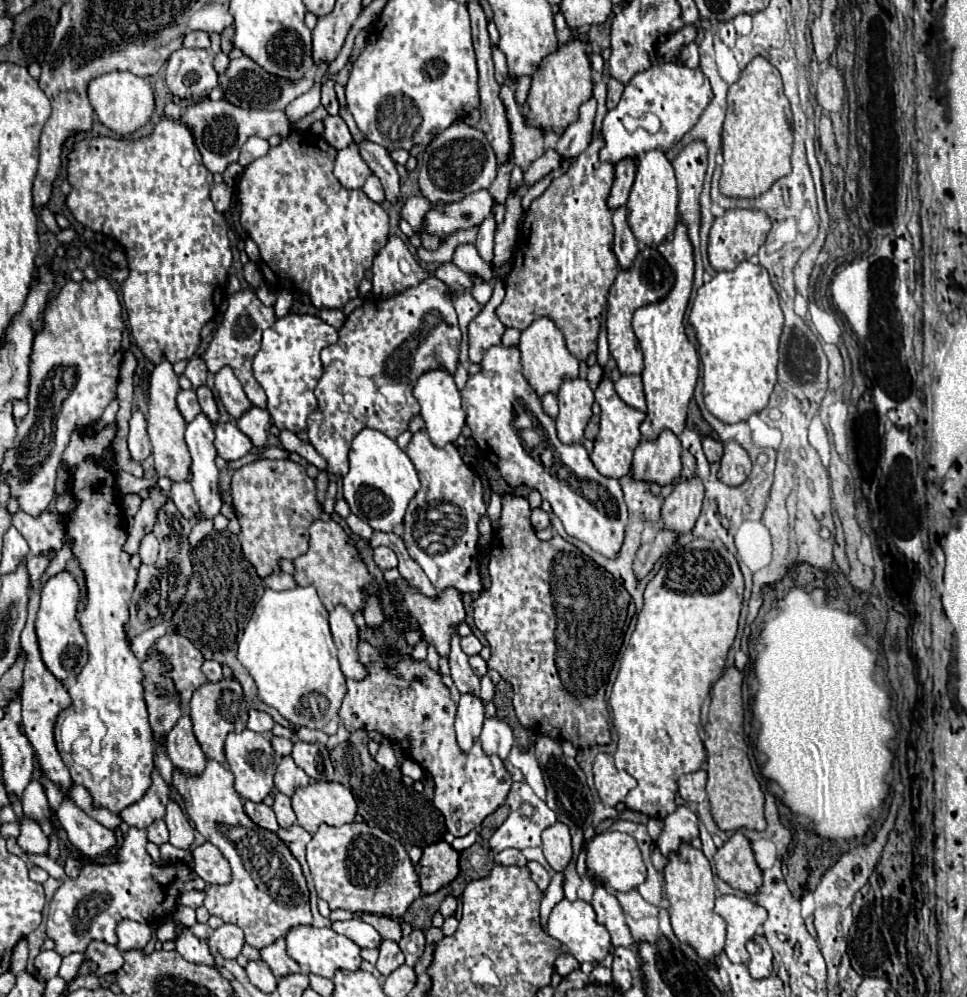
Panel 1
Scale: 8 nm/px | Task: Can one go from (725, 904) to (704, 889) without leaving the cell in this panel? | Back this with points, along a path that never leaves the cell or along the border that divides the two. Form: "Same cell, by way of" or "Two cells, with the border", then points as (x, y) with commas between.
Two cells, with the border (718, 893), (717, 897), (715, 898), (714, 911), (718, 915), (720, 915), (720, 917), (722, 917), (724, 921), (726, 921), (727, 925), (723, 953)

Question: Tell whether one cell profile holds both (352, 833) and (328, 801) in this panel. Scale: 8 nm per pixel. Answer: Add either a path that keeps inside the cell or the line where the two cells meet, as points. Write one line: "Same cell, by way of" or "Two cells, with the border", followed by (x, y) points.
Two cells, with the border (313, 836), (316, 834), (316, 831), (320, 828), (320, 825), (326, 824), (334, 827), (341, 827), (342, 825), (355, 822)

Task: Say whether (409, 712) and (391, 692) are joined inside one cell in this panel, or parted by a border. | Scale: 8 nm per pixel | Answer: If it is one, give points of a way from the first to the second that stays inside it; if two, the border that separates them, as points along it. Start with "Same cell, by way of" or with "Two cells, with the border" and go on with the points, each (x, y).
Same cell, by way of (405, 710), (396, 697)

